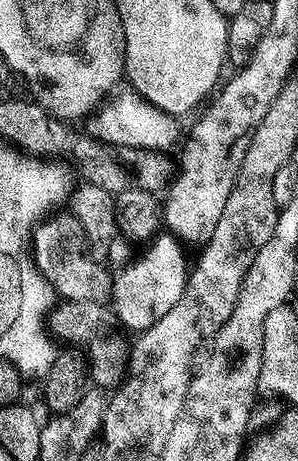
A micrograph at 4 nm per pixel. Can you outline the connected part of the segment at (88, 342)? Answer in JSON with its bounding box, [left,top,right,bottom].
[48,300,131,391]

